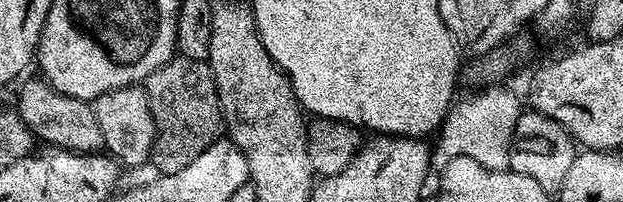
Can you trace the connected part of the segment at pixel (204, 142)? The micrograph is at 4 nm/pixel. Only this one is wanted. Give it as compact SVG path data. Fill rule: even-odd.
M173 56L165 65L158 67L142 82L143 100L148 103L148 115L151 128L156 128L156 134L151 134L150 165L157 169L157 174L177 173L182 171L206 147L217 140L222 129L220 115L220 100L216 94L216 84L212 82L212 71L203 60L191 61L188 57Z

